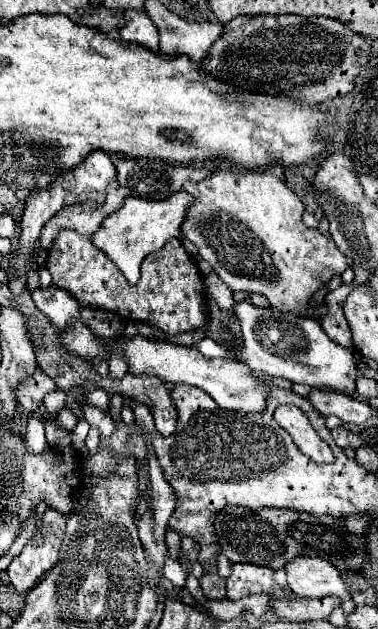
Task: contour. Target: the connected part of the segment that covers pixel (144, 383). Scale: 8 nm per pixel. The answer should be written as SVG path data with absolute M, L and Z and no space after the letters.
M127 374L119 380L107 376L101 376L97 382L99 388L103 388L107 394L123 394L125 398L131 398L135 402L143 402L151 408L155 418L155 428L161 434L171 434L177 424L177 410L169 398L169 390L165 388L165 382L155 376L135 376Z

